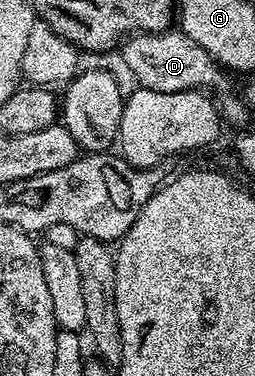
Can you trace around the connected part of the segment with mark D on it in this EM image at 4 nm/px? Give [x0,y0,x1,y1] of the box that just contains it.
[122,29,224,93]

